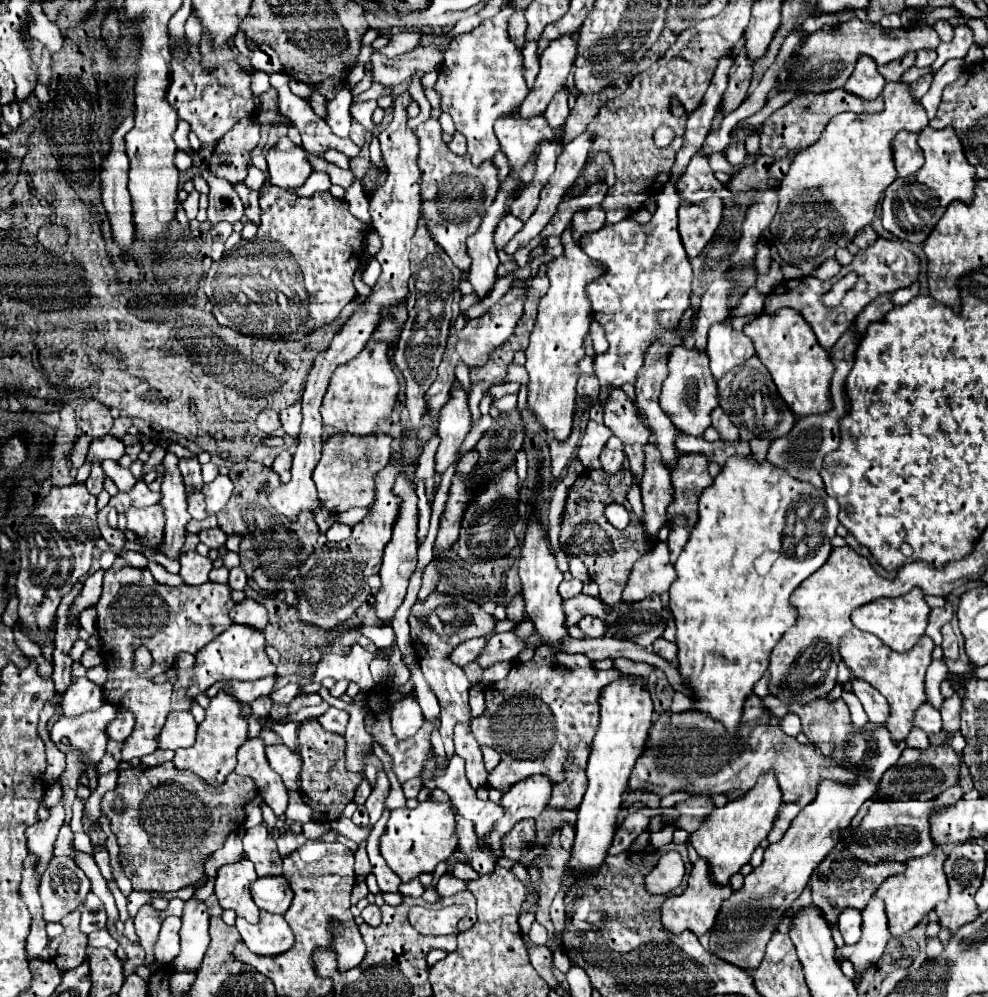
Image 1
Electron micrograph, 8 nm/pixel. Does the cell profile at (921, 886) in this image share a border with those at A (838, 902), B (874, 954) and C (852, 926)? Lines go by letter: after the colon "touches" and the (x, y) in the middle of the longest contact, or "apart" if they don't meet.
A: touches (883, 881)
B: touches (884, 914)
C: apart

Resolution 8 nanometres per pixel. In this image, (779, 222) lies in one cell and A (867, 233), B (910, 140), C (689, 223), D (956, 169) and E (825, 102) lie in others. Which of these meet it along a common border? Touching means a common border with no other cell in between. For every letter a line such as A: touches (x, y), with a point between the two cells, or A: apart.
A: touches (859, 229)
B: touches (891, 148)
C: apart
D: touches (885, 189)
E: touches (846, 112)

